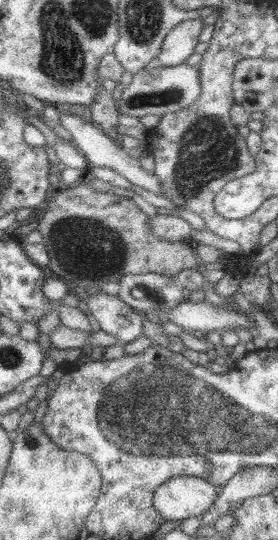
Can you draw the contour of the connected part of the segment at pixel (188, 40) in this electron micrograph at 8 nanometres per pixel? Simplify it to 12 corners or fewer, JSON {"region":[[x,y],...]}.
{"region":[[202,18],[176,25],[151,66],[176,66],[194,53]]}

